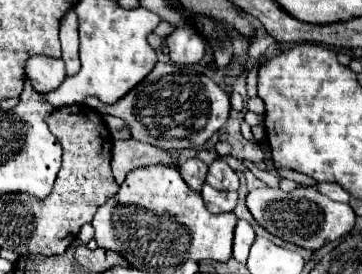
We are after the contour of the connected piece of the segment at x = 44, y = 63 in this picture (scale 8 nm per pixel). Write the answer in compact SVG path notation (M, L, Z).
M47 55L31 57L25 65L25 73L31 79L33 87L37 87L37 91L41 91L41 93L49 93L49 91L57 89L67 77L63 59L55 59L55 57L47 57Z

